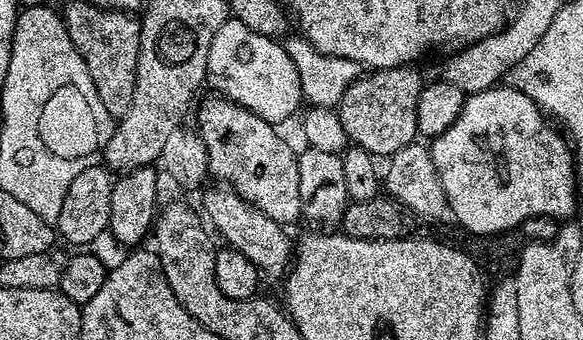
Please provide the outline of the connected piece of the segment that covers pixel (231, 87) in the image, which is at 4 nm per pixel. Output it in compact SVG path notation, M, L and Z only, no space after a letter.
M227 20L216 36L212 36L212 48L208 48L206 82L214 89L211 91L251 110L271 124L279 124L285 118L292 117L298 105L304 102L301 76L285 45L237 20Z

